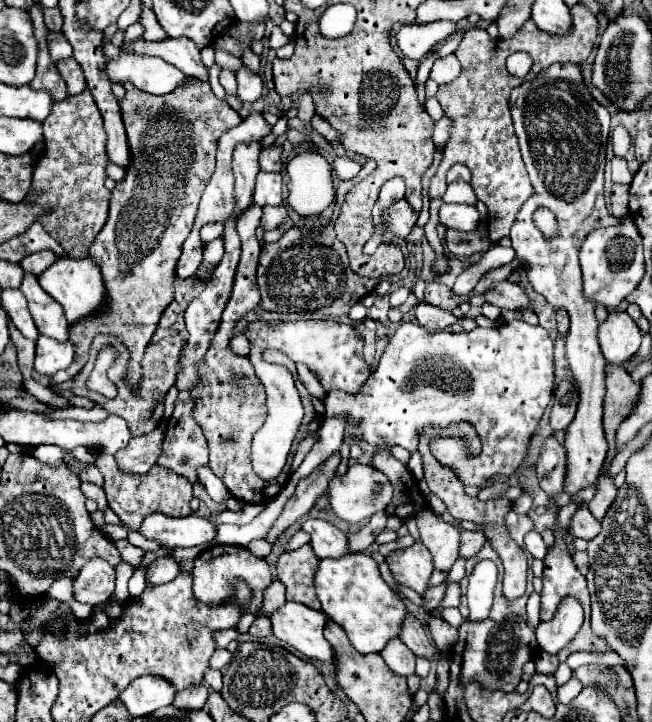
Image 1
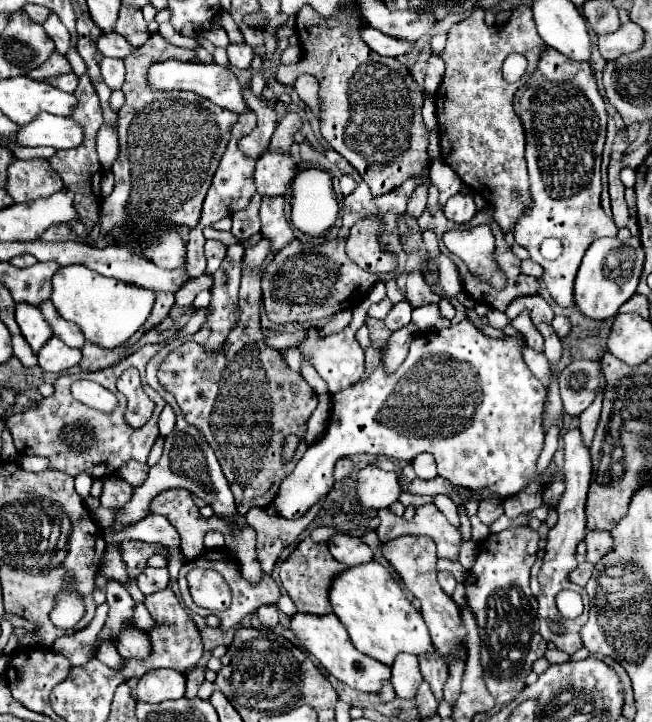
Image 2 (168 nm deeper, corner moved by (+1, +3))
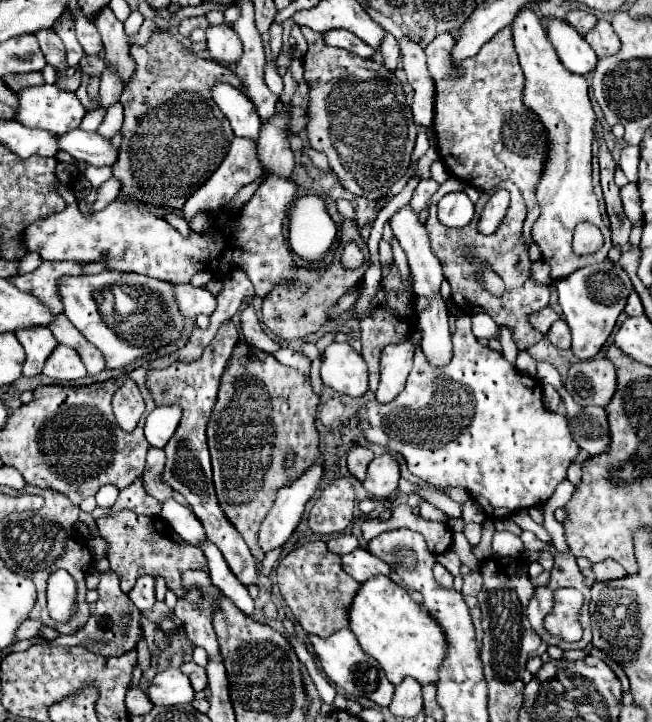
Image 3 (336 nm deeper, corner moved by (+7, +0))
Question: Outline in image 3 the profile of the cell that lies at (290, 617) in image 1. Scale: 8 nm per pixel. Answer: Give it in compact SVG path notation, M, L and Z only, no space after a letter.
M347 628L337 630L329 638L321 638L317 634L307 634L307 640L313 646L315 656L321 662L325 676L339 690L345 690L351 696L369 698L369 700L377 702L379 706L389 706L389 702L393 698L393 684L385 678L385 674L381 674L381 666L377 666L377 662L361 650L361 646L351 630L347 630Z

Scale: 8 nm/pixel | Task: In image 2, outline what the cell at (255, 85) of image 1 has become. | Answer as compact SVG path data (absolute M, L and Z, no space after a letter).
M229 43L227 57L229 57L231 65L235 65L239 69L249 69L251 59L253 59L253 49L247 43Z

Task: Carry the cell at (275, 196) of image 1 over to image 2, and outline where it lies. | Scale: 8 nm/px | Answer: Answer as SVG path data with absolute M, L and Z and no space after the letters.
M265 149L257 159L255 185L259 195L285 195L293 177L297 173L297 163L293 155L279 149Z

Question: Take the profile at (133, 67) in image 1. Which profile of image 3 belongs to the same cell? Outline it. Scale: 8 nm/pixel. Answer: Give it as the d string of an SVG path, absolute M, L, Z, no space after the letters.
M217 82L211 86L211 98L219 106L219 110L227 116L227 120L231 122L235 136L245 136L245 138L257 140L261 120L255 112L253 102L243 92L239 92L237 88L233 88L229 84Z

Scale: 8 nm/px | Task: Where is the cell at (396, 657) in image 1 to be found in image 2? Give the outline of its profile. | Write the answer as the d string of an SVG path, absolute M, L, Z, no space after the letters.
M399 655L391 669L391 685L395 689L395 695L399 699L413 699L423 681L415 655Z

